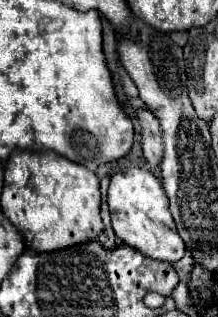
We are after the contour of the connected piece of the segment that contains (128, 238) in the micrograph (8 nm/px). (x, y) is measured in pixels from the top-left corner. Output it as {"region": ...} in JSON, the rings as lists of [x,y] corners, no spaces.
{"region":[[[137,166],[117,172],[111,178],[107,202],[111,210],[113,232],[123,244],[135,246],[135,250],[155,260],[177,262],[183,258],[185,244],[175,228],[175,222],[169,212],[169,200],[155,174],[151,174],[145,168],[137,168]]]}

